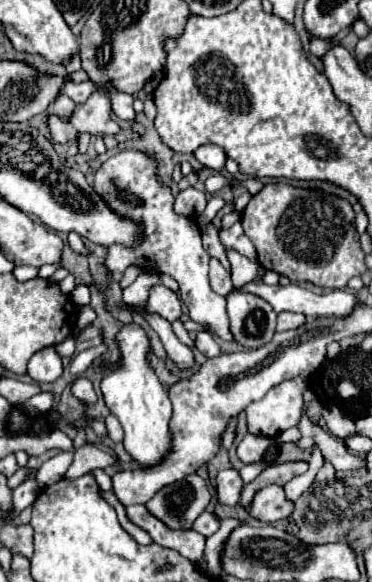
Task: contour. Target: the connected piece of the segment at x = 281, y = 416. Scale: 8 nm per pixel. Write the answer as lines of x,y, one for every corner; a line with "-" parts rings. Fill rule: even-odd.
293,378
293,380
285,380
279,386
273,386
259,402
253,402
247,406
245,414
247,414
247,426
251,434
259,434
259,436
267,436
273,438
279,432
297,426
299,418
301,418
301,406
303,406
303,388
305,388
305,378

